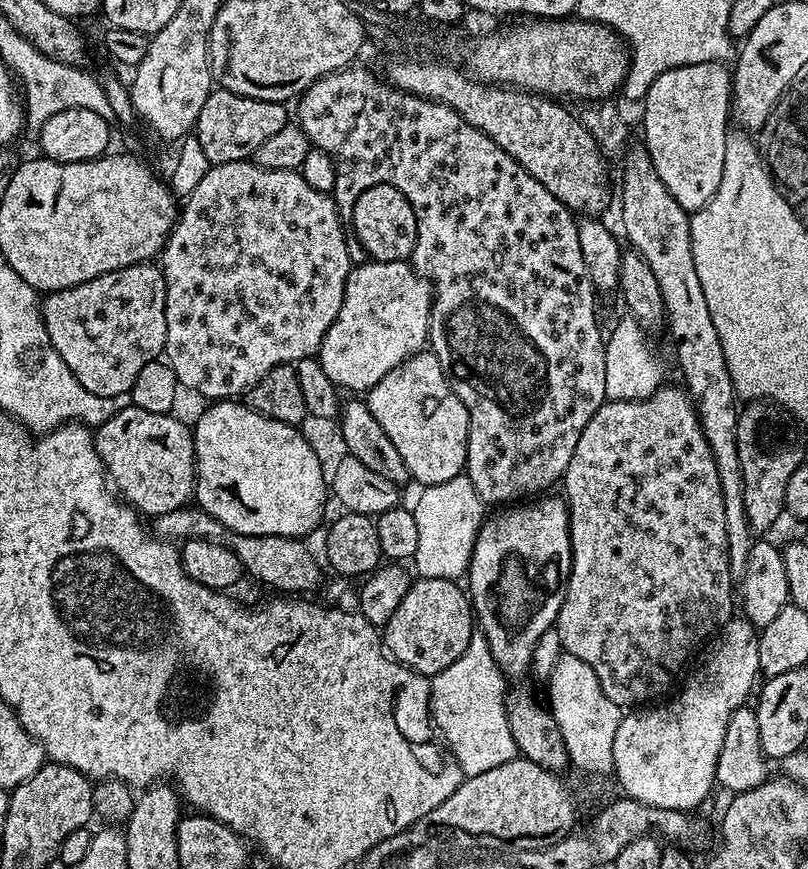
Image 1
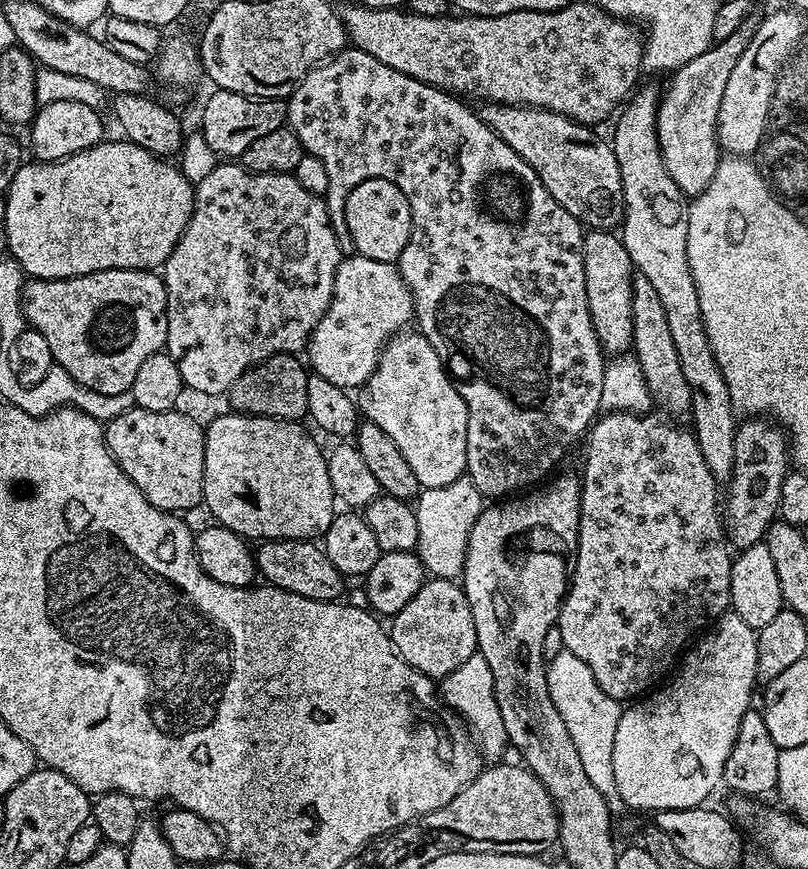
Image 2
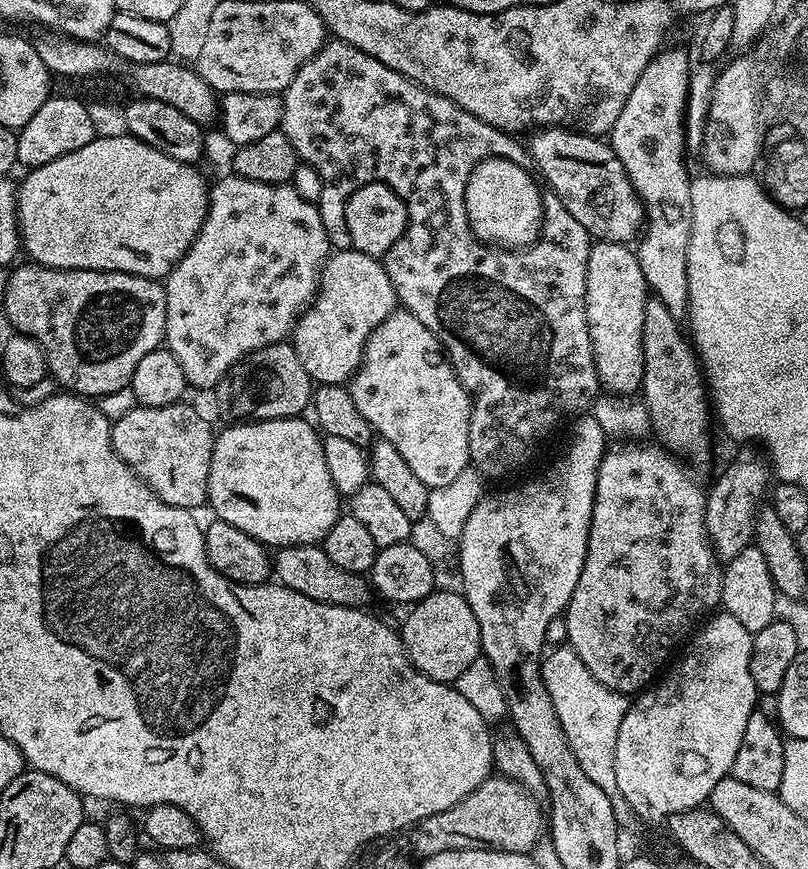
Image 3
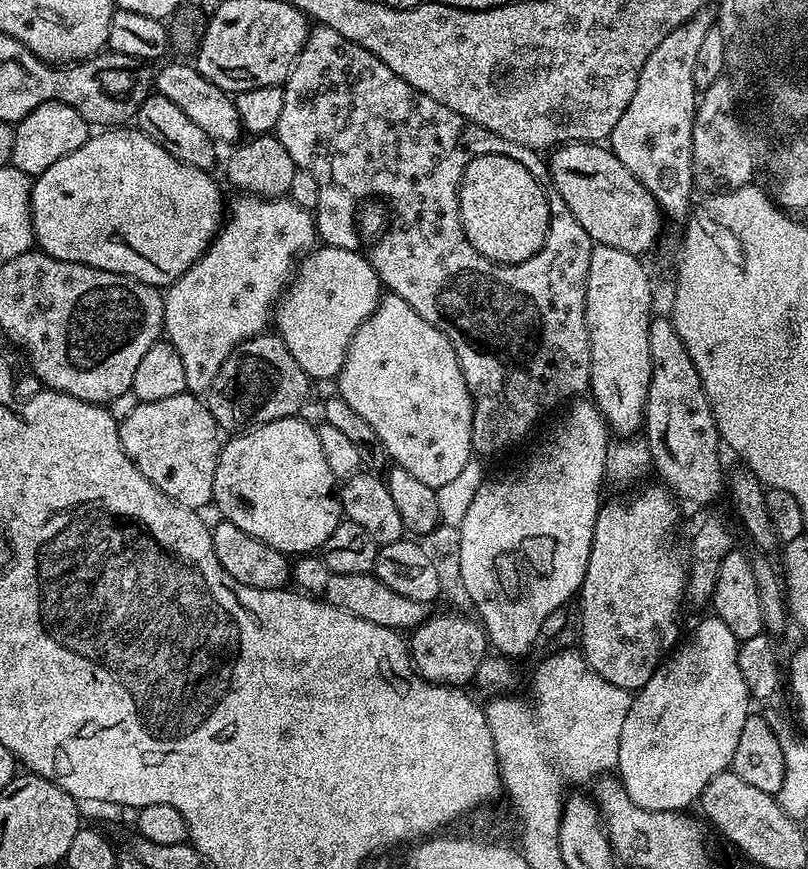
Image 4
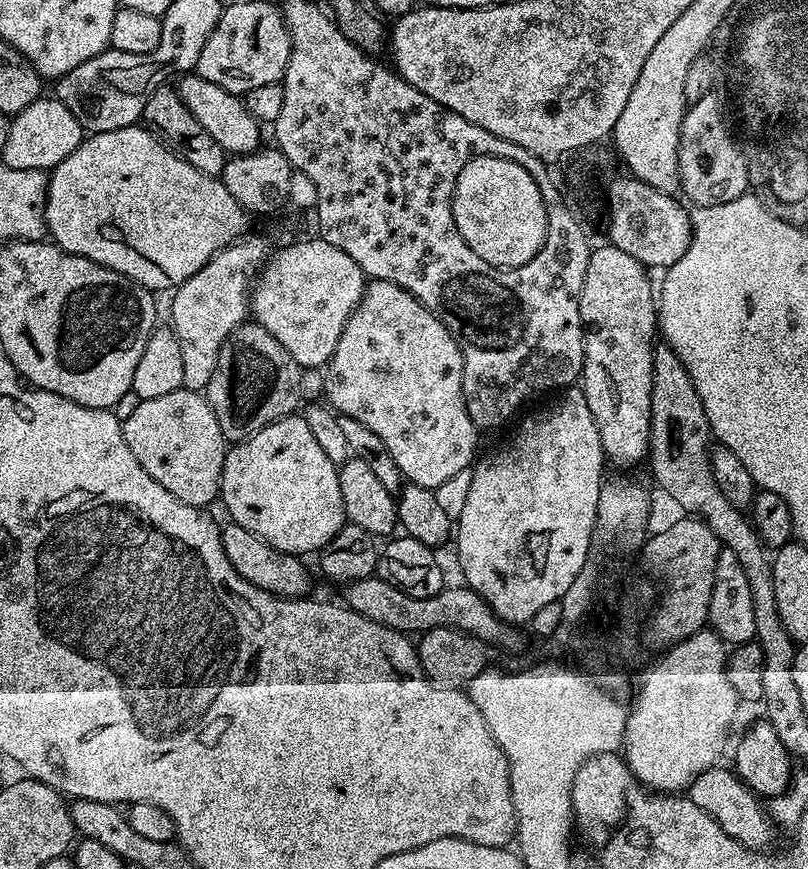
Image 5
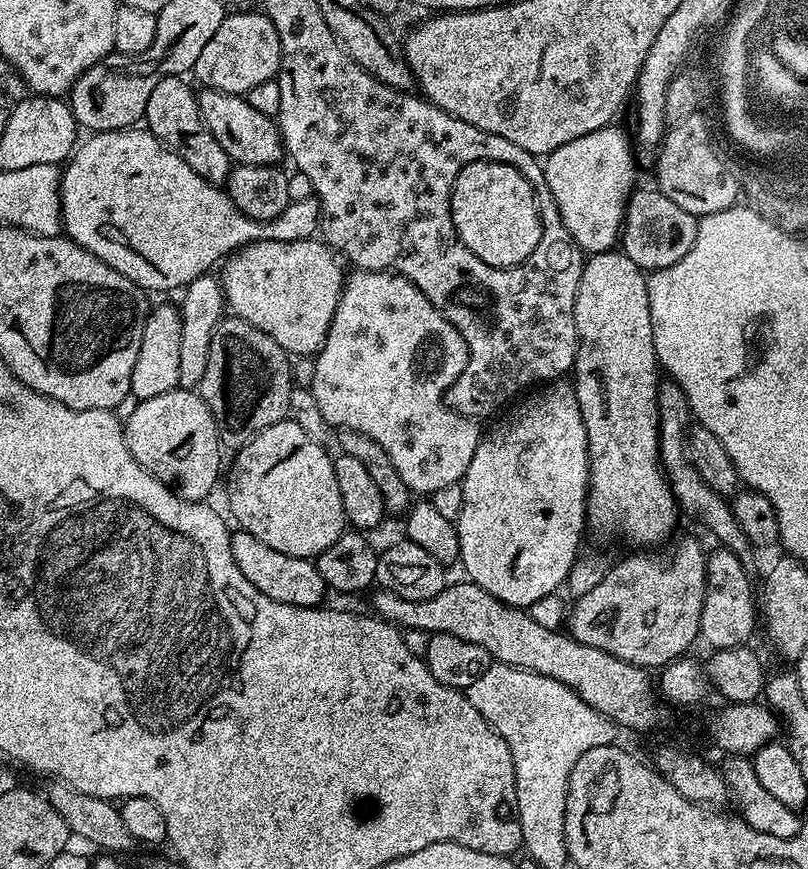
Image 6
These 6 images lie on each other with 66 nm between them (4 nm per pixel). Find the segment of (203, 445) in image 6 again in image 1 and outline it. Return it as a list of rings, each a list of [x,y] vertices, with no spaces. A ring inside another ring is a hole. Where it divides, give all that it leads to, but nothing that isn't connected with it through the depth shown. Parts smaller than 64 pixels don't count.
[[[135,406],[123,408],[95,429],[94,439],[115,491],[137,513],[155,518],[183,508],[193,499],[196,487],[194,438],[192,428],[184,425],[176,414],[154,414]]]

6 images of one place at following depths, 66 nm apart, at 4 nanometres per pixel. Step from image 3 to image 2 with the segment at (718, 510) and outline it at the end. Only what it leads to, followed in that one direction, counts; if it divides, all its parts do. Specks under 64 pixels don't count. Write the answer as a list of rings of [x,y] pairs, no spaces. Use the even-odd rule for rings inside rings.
[[[748,418],[737,427],[734,438],[734,470],[732,481],[726,485],[728,501],[722,504],[722,519],[726,525],[728,543],[733,549],[749,548],[761,543],[769,526],[778,518],[782,482],[790,471],[790,440],[785,429],[768,418]]]

